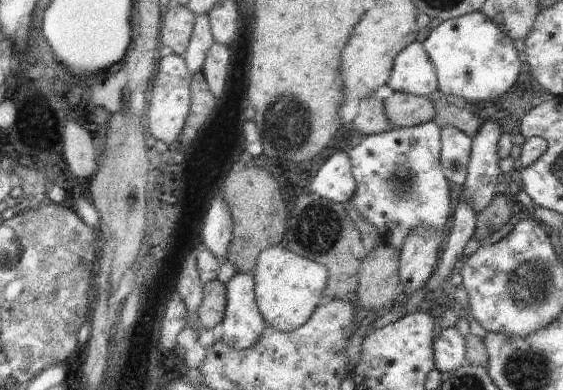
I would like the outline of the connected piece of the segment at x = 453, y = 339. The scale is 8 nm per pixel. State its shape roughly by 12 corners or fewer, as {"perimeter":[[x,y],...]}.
{"perimeter":[[445,328],[432,343],[435,368],[446,374],[466,361],[466,341]]}

